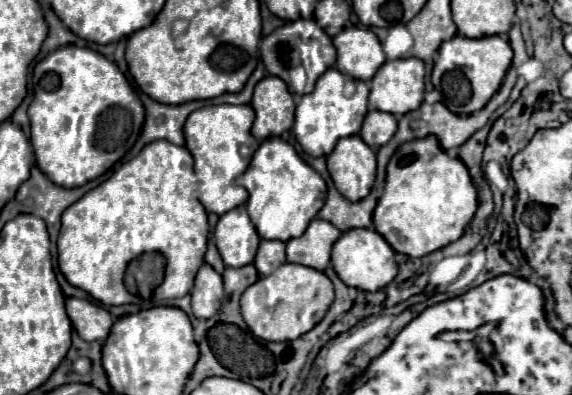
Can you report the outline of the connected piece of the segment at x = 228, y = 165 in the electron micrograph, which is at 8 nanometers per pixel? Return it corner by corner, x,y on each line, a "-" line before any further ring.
211,104
189,114
185,122
185,146
193,156
193,168
199,178
199,200
207,212
221,216
247,202
249,192
241,188
239,178
259,148
259,142
251,136
253,120
255,112
251,104

